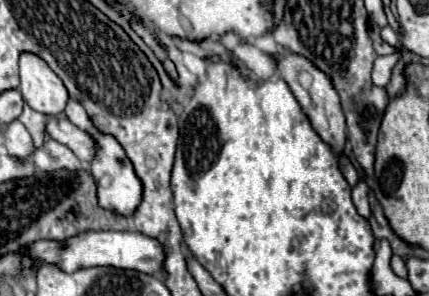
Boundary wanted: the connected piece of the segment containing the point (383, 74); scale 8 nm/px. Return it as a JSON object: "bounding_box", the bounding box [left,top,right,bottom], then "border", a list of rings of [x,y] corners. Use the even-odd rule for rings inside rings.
{"bounding_box":[373,51,399,85],"border":[[[399,51],[389,55],[387,57],[387,63],[385,63],[385,57],[377,57],[375,65],[373,65],[373,83],[375,85],[387,85],[391,81],[391,73],[393,73],[393,67],[397,65],[399,61]]]}

